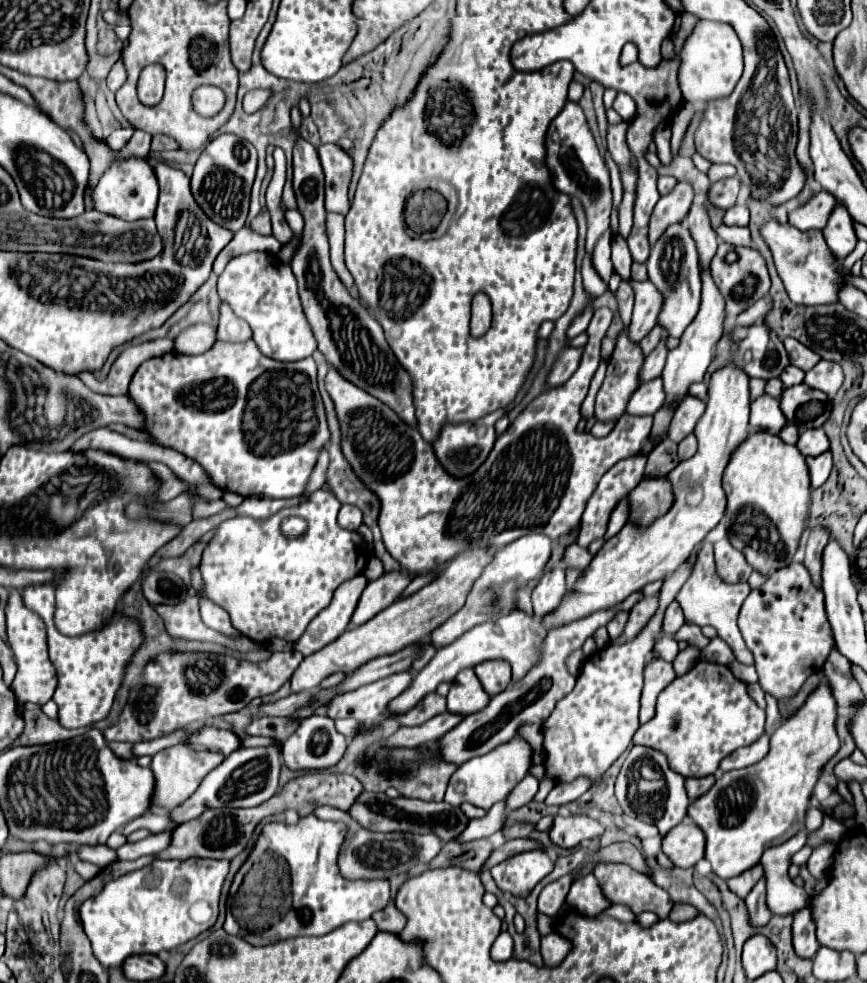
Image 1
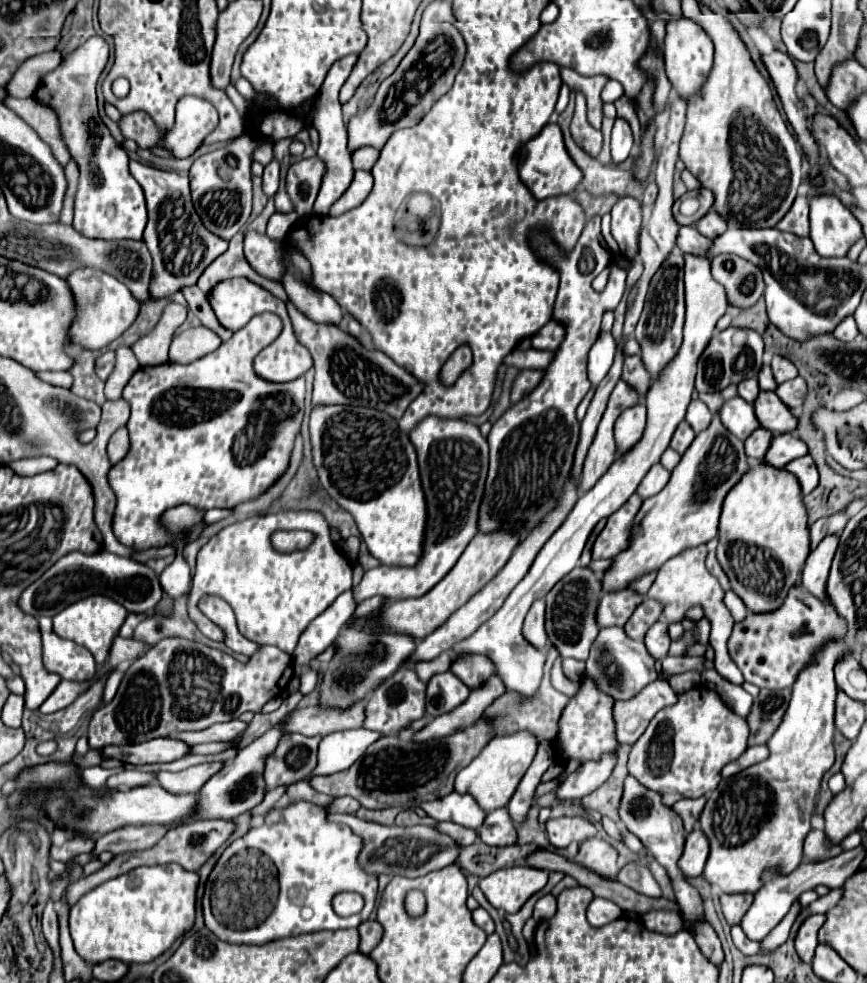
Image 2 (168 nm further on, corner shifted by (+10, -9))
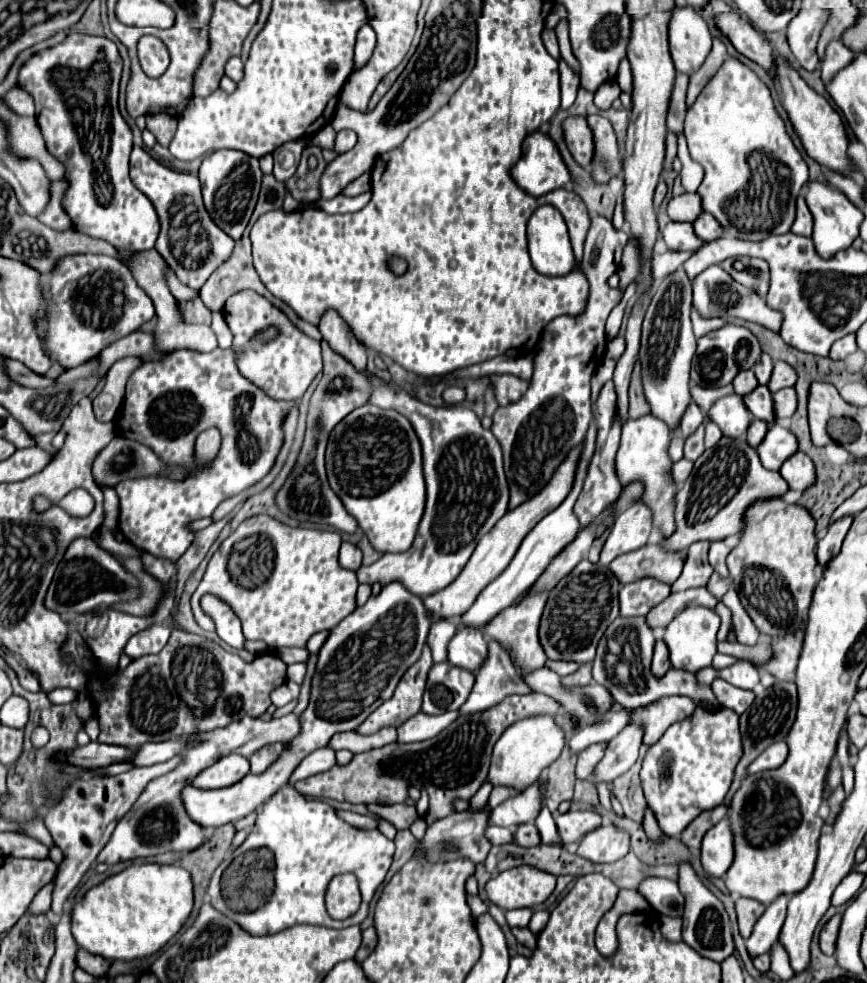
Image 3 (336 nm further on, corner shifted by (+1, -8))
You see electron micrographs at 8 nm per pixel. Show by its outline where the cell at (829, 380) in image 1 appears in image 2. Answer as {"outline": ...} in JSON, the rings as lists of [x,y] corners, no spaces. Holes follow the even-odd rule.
{"outline":[[[796,377],[796,379],[790,379],[790,381],[784,381],[782,385],[776,387],[774,391],[780,401],[784,405],[788,405],[792,411],[798,411],[802,407],[802,397],[806,397],[806,383],[802,381],[802,377]]]}

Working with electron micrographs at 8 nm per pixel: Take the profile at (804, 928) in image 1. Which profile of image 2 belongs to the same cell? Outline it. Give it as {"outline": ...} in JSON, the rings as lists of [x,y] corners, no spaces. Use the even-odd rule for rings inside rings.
{"outline":[[[810,915],[796,935],[796,951],[806,963],[812,963],[814,949],[818,945],[818,929],[824,925],[824,921],[826,921],[824,915]]]}

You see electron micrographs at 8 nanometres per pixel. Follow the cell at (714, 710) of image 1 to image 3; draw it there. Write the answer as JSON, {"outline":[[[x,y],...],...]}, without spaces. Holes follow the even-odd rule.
{"outline":[[[697,706],[693,716],[671,724],[659,742],[649,746],[641,768],[643,792],[661,830],[671,838],[679,838],[695,816],[723,804],[741,756],[743,742],[737,712],[723,706],[715,710]]]}

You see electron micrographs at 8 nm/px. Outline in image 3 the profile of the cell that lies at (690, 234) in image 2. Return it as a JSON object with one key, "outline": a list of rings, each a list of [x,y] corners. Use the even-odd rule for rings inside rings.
{"outline":[[[667,222],[663,228],[663,240],[667,242],[669,250],[685,250],[685,252],[695,252],[703,242],[699,236],[693,232],[693,224],[689,222]]]}

